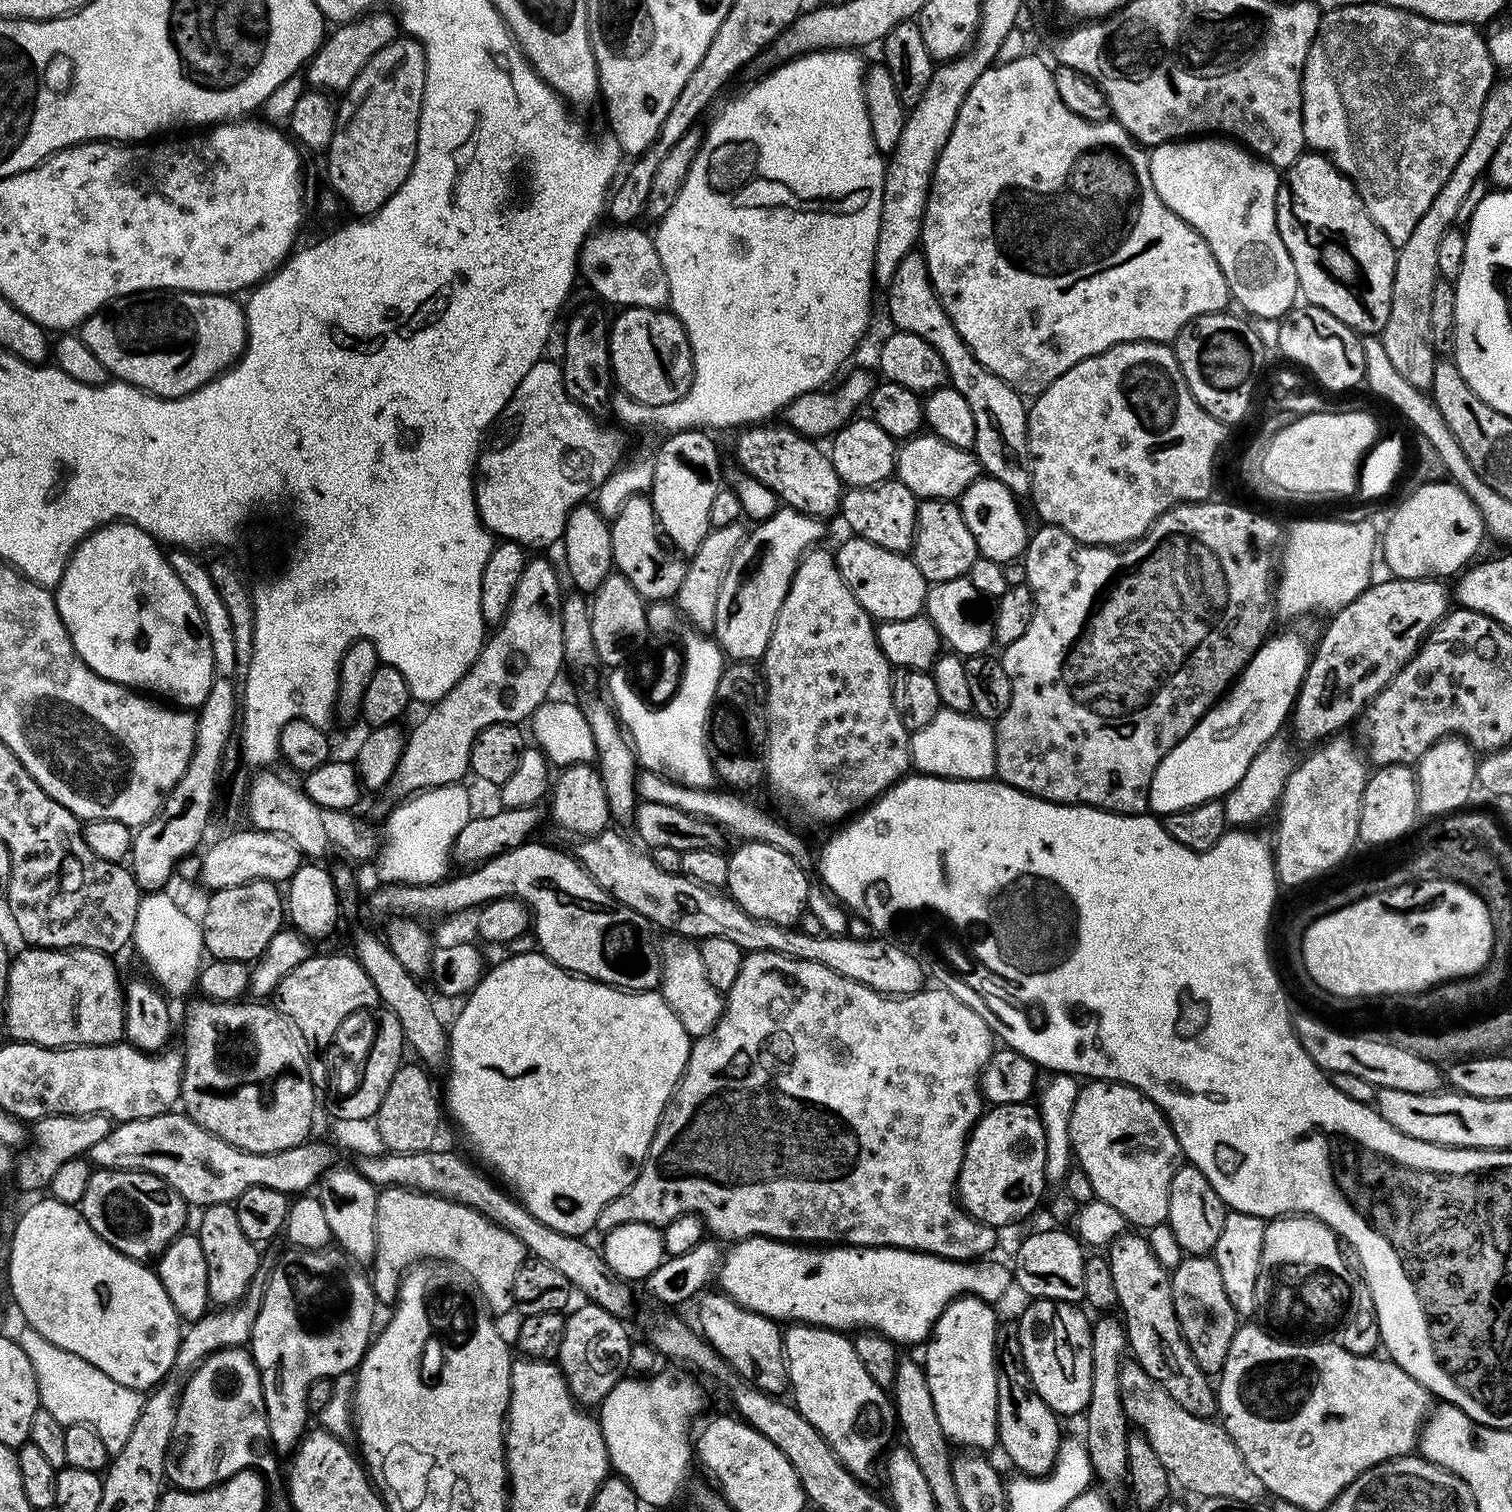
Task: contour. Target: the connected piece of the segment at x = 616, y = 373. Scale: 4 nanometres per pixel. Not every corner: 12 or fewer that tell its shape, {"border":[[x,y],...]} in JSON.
{"border":[[625,308],[608,330],[618,388],[650,407],[694,388],[671,311]]}

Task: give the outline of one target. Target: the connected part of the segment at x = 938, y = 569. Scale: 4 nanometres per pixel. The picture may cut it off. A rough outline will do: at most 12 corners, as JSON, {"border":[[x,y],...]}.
{"border":[[956,500],[919,501],[910,555],[929,585],[980,551]]}

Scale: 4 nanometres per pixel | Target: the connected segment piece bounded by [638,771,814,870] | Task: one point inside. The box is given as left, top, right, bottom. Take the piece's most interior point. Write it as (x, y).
(731, 813)

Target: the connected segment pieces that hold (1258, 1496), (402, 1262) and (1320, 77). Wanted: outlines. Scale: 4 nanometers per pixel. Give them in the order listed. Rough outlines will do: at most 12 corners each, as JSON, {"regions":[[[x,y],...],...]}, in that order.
{"regions":[[[1135,1362],[1120,1401],[1196,1498],[1265,1499],[1223,1423],[1182,1410]],[[376,1197],[372,1292],[395,1305],[421,1262],[511,1313],[522,1242],[453,1200]],[[1329,8],[1305,145],[1400,245],[1498,69],[1475,24]]]}

